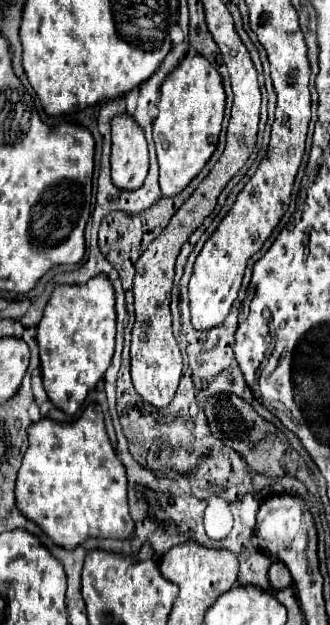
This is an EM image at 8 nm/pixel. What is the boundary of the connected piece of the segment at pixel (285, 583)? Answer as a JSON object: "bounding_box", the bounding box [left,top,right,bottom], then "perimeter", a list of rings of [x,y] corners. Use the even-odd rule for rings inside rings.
{"bounding_box":[269,563,293,589],"perimeter":[[[273,563],[271,569],[269,569],[269,583],[273,589],[285,589],[285,587],[291,587],[293,581],[291,581],[291,573],[289,569],[283,565],[283,563]]]}

